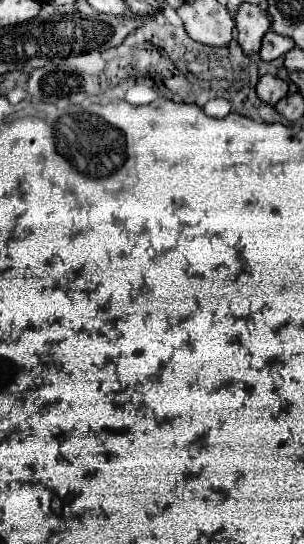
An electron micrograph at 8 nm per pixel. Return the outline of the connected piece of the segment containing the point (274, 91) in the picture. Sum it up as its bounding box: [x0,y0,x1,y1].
[257,75,287,105]

